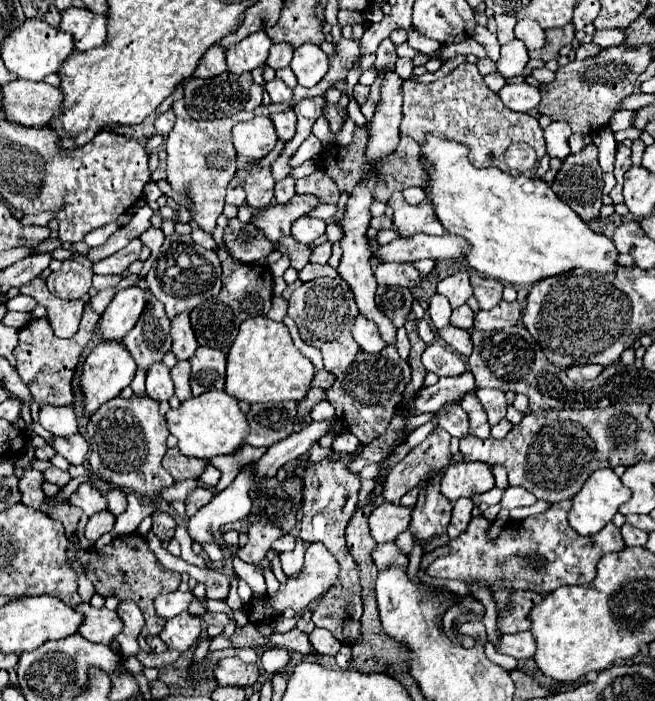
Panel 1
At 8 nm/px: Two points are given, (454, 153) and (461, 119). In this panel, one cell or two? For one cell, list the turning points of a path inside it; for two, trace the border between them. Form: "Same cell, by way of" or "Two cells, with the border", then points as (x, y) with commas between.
Two cells, with the border (421, 145), (425, 144), (426, 136), (429, 135), (437, 136), (444, 140), (453, 140), (468, 147), (470, 162), (475, 167), (492, 167)

